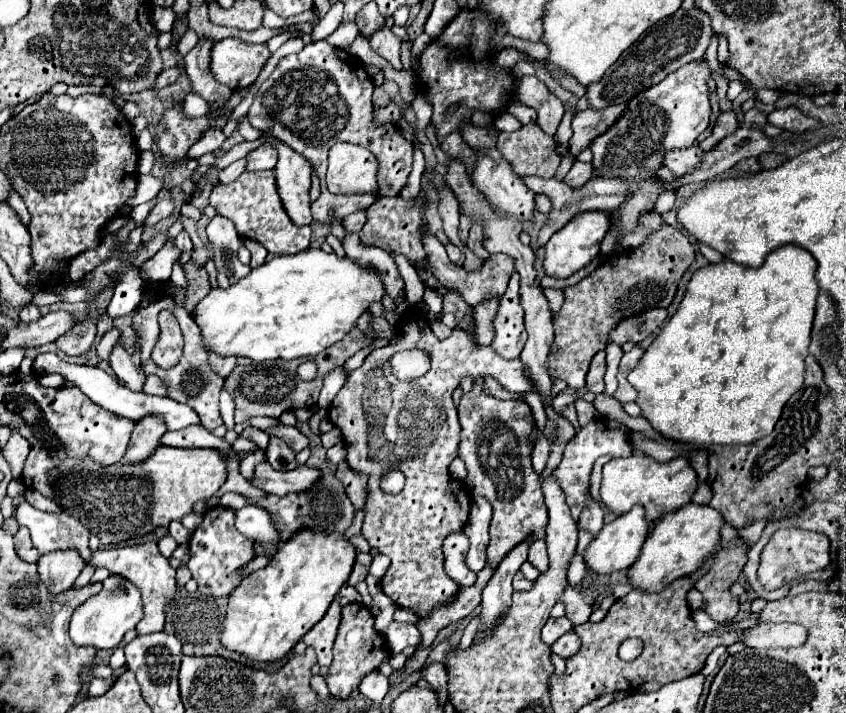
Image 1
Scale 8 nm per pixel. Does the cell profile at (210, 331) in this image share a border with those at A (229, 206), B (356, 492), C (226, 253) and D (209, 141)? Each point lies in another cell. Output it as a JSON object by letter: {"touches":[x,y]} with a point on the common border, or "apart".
{"A":{"touches":[291,254]},"B":"apart","C":{"touches":[234,283]},"D":"apart"}

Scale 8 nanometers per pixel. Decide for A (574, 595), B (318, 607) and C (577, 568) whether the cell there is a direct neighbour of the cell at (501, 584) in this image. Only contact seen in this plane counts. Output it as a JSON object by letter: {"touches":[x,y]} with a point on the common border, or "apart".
{"A":"apart","B":"apart","C":"apart"}

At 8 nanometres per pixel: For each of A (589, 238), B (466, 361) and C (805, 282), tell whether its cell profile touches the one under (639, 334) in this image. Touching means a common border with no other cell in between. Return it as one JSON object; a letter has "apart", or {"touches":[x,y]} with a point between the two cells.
{"A":"apart","B":"apart","C":{"touches":[659,328]}}

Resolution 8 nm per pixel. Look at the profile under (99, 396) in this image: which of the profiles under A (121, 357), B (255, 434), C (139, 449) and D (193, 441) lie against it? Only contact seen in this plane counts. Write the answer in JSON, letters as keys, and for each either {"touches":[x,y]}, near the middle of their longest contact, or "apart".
{"A":{"touches":[124,383]},"B":"apart","C":{"touches":[159,418]},"D":{"touches":[184,427]}}

